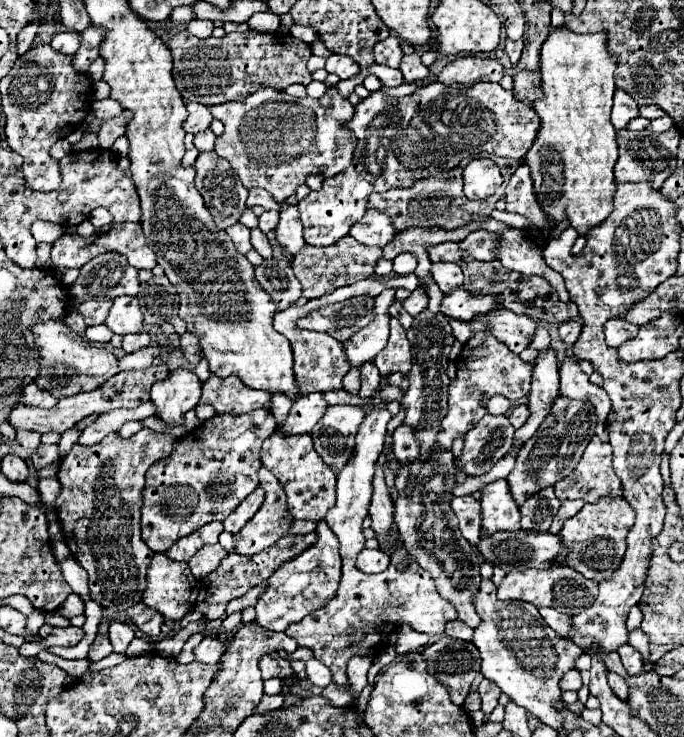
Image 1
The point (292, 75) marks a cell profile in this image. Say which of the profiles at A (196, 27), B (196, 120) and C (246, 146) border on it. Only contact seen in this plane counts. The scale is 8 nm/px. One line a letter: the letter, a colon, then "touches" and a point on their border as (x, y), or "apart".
A: touches (196, 36)
B: touches (198, 102)
C: touches (247, 95)

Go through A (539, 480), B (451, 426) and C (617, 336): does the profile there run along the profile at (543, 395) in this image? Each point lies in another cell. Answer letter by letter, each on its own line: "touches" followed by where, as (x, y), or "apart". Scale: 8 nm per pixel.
A: touches (540, 424)
B: touches (530, 380)
C: apart

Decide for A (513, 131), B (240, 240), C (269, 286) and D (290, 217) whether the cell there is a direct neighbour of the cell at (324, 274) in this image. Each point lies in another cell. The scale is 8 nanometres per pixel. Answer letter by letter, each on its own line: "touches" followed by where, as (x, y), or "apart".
A: touches (329, 245)
B: apart
C: touches (296, 277)
D: touches (300, 250)

